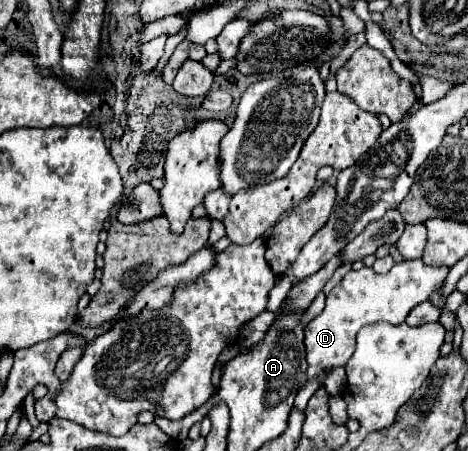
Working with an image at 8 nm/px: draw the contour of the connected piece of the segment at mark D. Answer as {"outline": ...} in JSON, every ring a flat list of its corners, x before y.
{"outline":[[421,259,397,263,385,275,377,275,371,267,363,267,359,271,351,269,327,295,323,313,305,327,305,353,309,363,307,377,319,377,323,381,333,367,345,365,355,351,355,337,361,327,375,321,401,325,411,309,429,301,431,293,441,287,447,273,449,267,427,267]]}

